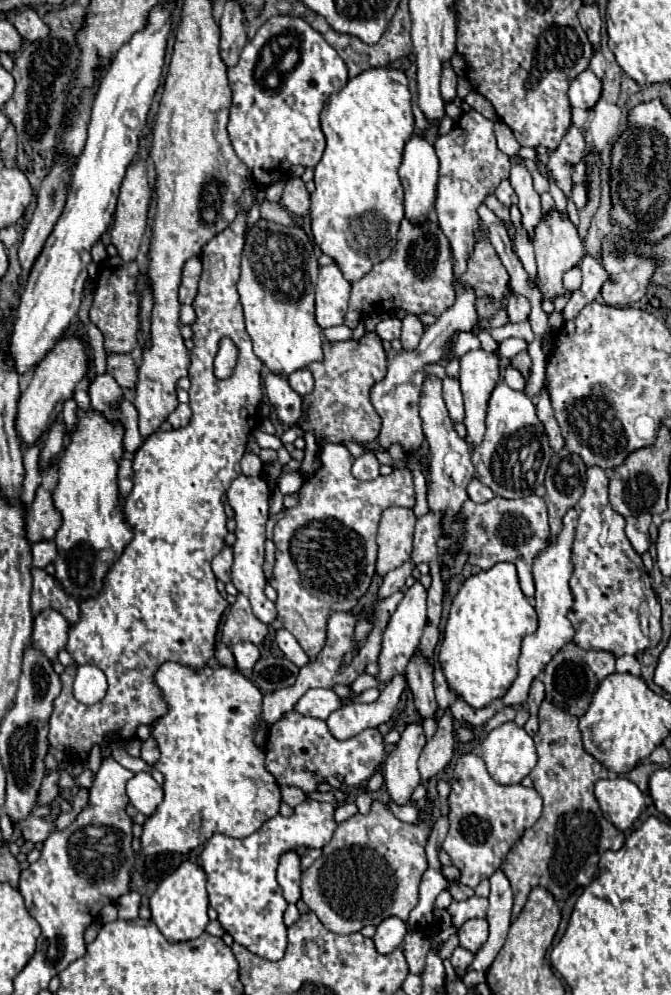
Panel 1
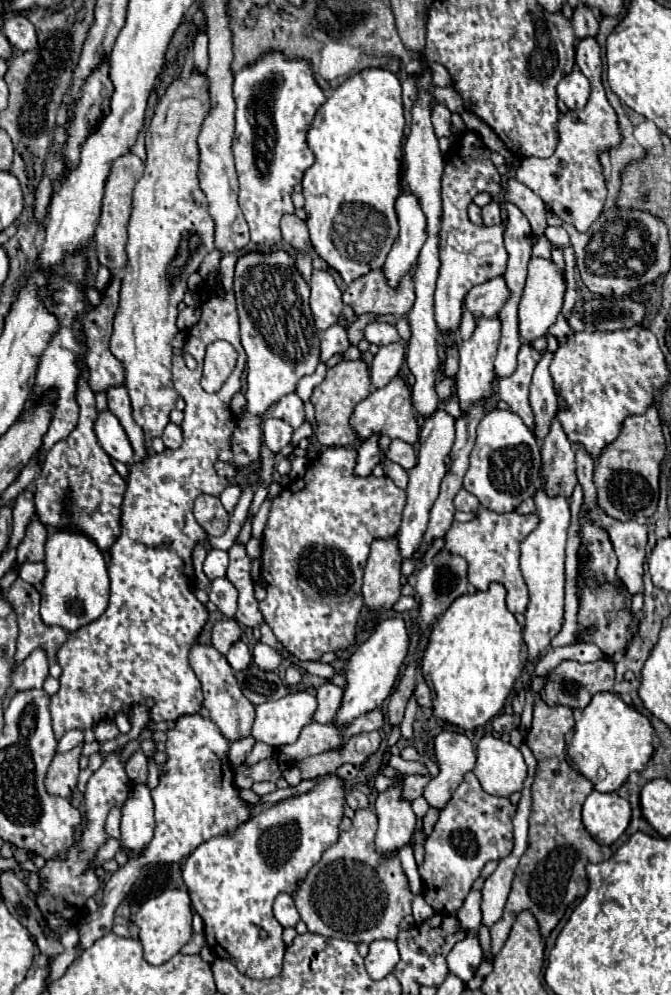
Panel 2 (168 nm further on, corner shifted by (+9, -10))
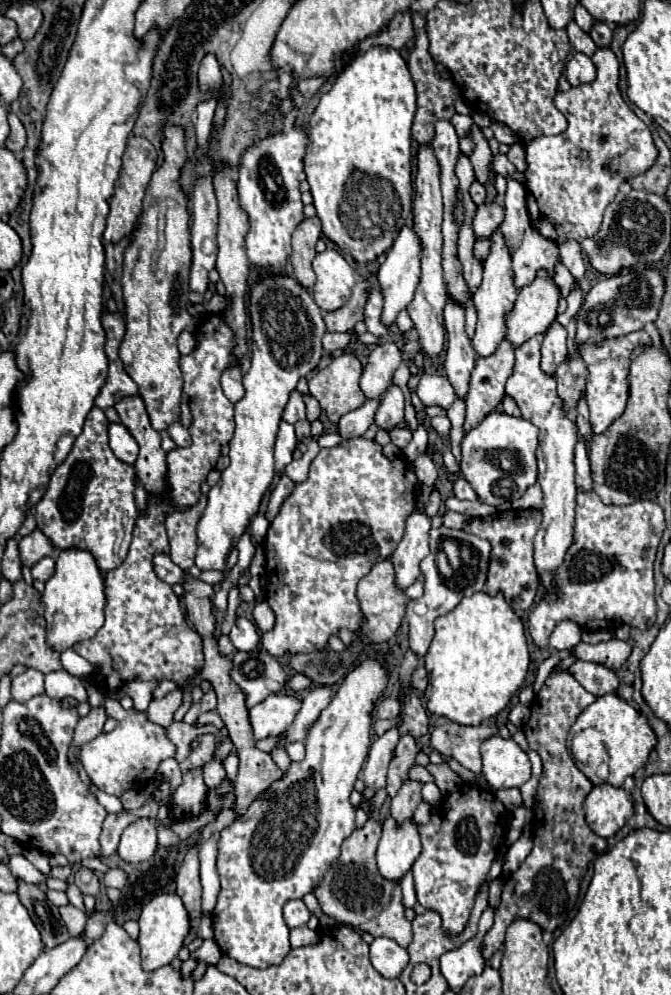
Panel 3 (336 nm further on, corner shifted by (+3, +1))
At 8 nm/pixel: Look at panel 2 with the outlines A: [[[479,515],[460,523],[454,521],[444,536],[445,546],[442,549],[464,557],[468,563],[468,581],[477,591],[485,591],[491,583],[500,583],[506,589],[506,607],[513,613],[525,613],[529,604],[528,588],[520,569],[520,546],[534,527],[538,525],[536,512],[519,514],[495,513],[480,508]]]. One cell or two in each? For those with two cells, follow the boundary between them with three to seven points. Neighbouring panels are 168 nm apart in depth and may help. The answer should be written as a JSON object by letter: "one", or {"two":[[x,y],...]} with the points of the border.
{"A":"one"}

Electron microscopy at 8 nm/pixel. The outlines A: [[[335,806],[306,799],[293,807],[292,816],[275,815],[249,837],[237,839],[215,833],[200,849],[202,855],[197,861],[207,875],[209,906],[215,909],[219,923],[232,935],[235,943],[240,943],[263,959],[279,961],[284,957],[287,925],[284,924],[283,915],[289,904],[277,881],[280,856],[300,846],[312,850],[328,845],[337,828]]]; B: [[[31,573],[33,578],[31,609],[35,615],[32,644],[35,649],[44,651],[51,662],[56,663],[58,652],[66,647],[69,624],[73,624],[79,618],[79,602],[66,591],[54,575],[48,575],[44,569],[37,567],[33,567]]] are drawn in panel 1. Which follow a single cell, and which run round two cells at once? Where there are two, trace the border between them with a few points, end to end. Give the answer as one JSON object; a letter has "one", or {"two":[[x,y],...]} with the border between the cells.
{"A":"one","B":{"two":[[35,615],[45,608],[55,608],[68,624]]}}

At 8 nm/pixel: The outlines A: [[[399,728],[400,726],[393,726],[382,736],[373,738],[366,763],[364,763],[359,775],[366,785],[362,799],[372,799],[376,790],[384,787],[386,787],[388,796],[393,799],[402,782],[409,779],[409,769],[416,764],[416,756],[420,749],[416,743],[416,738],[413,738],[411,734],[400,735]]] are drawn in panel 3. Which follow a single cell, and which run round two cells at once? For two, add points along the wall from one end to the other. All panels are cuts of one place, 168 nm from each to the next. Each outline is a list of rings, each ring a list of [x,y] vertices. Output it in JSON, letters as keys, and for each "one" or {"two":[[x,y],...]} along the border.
{"A":{"two":[[400,735],[388,763],[385,776],[386,786]]}}

